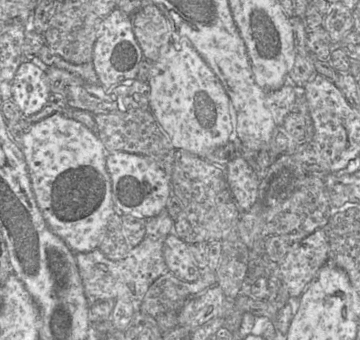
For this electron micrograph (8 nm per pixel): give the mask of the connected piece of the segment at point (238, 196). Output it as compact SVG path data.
M236 156L225 168L226 180L240 212L253 206L258 197L260 181L241 156Z

